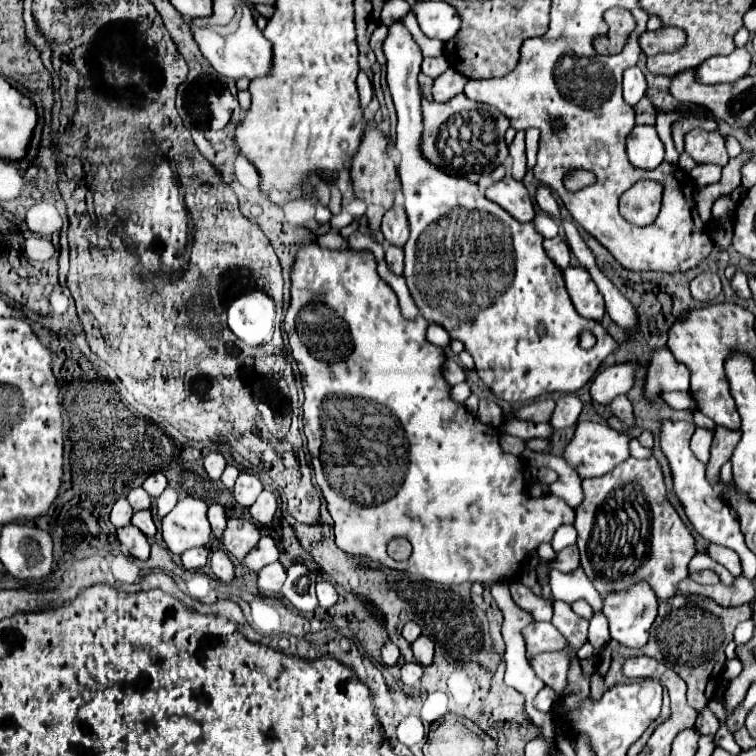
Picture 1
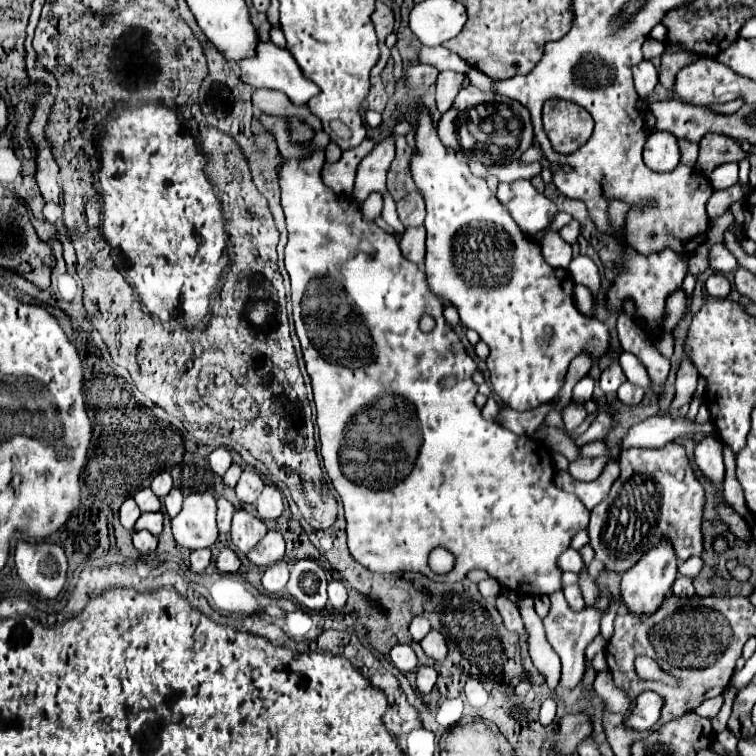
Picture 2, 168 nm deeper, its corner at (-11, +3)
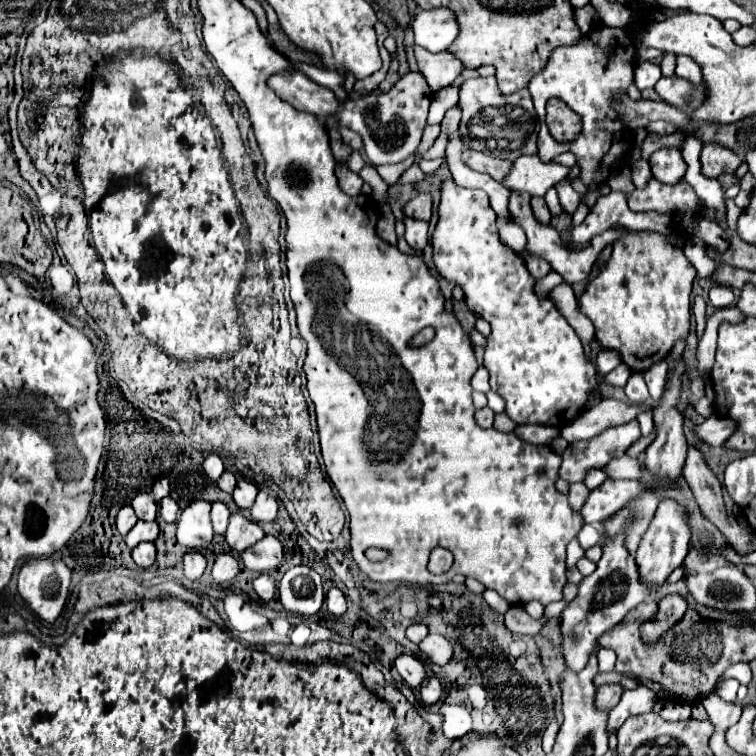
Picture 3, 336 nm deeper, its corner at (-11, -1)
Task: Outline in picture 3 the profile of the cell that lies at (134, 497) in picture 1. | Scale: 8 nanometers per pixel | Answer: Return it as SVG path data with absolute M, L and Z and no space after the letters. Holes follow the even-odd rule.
M140 491L136 497L132 497L130 505L136 511L138 519L142 519L142 521L154 521L156 519L156 501L150 493Z

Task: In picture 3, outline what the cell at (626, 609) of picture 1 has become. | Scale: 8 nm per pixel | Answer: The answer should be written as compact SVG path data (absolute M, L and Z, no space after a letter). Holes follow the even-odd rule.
M662 499L648 531L642 535L638 551L636 551L636 563L640 569L640 577L648 585L660 585L666 581L666 577L684 563L684 557L688 555L690 549L690 525L688 525L688 511L684 505L676 503L674 499Z

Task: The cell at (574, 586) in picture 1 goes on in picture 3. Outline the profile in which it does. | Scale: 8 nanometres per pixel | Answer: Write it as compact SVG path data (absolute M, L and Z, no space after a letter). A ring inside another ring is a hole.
M600 649L596 655L598 655L598 673L610 673L610 671L614 671L616 653L612 653L610 649Z

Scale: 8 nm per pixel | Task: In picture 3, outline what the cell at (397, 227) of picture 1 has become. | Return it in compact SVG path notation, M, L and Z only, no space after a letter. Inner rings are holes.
M420 193L418 197L414 197L412 201L406 203L404 213L408 217L416 217L416 219L430 221L430 217L432 217L432 197L428 193Z

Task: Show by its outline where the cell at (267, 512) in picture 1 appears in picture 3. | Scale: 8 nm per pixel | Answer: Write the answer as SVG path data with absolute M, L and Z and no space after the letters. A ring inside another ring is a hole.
M260 491L254 505L250 507L250 517L256 521L256 523L268 523L268 521L274 521L276 519L276 511L278 511L278 503L276 499L266 493L266 491Z

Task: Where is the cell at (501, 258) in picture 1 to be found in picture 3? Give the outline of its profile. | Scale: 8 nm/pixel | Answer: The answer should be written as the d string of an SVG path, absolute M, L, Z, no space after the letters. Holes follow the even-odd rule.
M452 179L442 183L442 201L438 207L438 225L432 233L434 263L438 273L464 289L470 311L484 317L492 325L484 367L490 371L490 387L506 401L506 415L516 423L542 423L562 427L572 417L584 411L590 395L596 389L596 367L584 357L582 341L568 321L558 313L552 301L534 295L534 277L528 273L524 259L504 247L496 233L496 213L488 203L488 195L480 189L458 187Z

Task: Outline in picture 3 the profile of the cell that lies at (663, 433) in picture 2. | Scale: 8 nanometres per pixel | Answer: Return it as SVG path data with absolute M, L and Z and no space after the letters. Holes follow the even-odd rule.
M714 413L702 425L696 427L696 435L708 445L722 445L734 433L734 429L736 429L736 421Z

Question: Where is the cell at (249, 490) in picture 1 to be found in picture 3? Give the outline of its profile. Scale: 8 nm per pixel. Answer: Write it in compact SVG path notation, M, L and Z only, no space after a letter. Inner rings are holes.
M238 479L232 497L234 497L234 503L236 503L238 507L250 509L250 507L252 507L252 501L256 499L256 493L258 493L258 487L256 487L252 481L248 481L248 479Z

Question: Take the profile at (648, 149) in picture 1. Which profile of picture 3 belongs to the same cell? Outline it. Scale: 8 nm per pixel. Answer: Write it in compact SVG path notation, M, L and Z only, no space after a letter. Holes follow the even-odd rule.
M660 149L650 157L652 175L666 185L674 185L682 181L686 173L686 161L682 159L680 149Z

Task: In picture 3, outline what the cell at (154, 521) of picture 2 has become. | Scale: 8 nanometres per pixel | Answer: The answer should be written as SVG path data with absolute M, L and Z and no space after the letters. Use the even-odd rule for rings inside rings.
M138 521L134 525L134 529L124 537L124 541L130 549L134 549L142 541L156 541L156 537L158 537L158 523L156 521L150 521L150 523Z

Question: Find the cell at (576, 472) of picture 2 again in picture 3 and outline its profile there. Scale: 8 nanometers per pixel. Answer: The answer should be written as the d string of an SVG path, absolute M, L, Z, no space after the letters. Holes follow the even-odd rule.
M628 455L612 461L608 469L604 469L610 479L640 479L644 473L644 465L638 459L632 459Z

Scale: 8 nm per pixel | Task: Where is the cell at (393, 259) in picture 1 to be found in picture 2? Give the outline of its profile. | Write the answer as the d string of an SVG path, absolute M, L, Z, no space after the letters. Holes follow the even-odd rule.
M424 227L406 229L406 233L400 239L400 249L408 261L412 261L412 263L424 261L424 237L426 237Z

